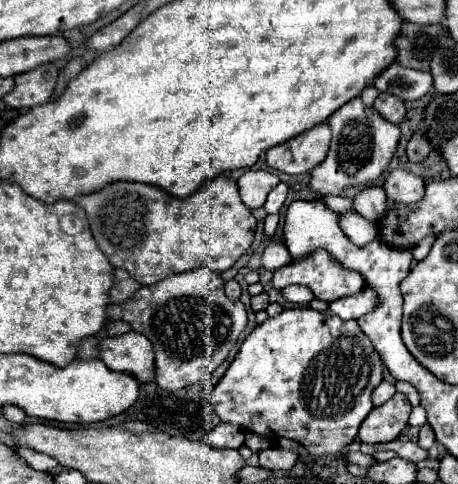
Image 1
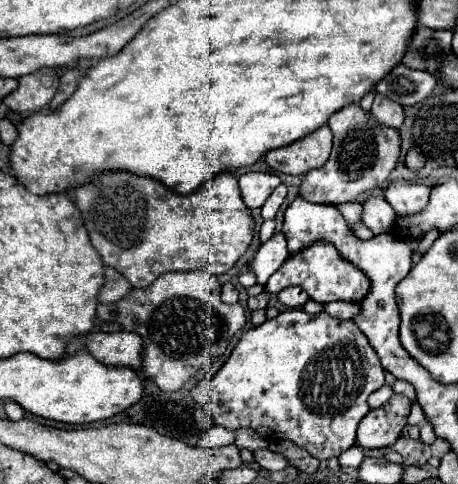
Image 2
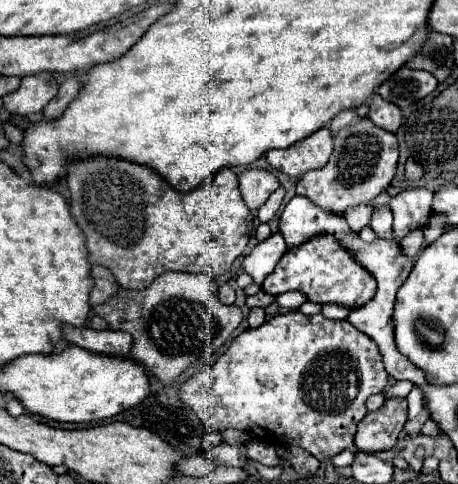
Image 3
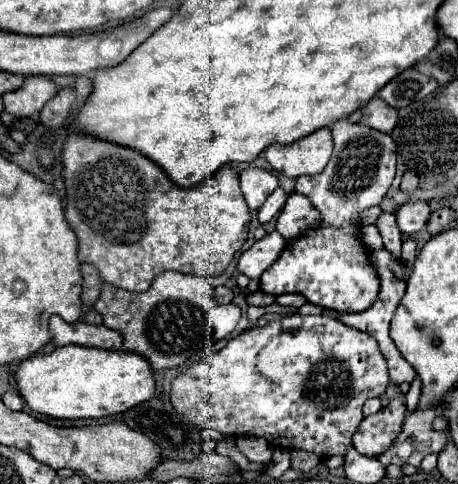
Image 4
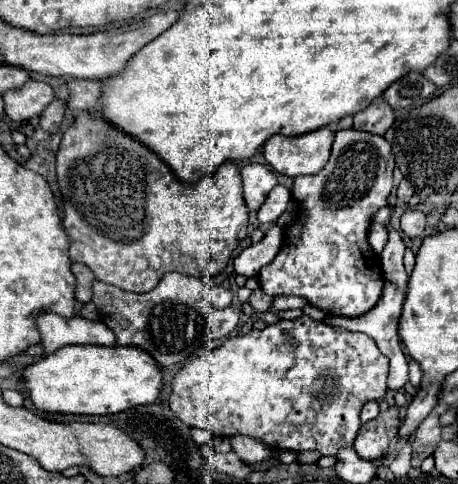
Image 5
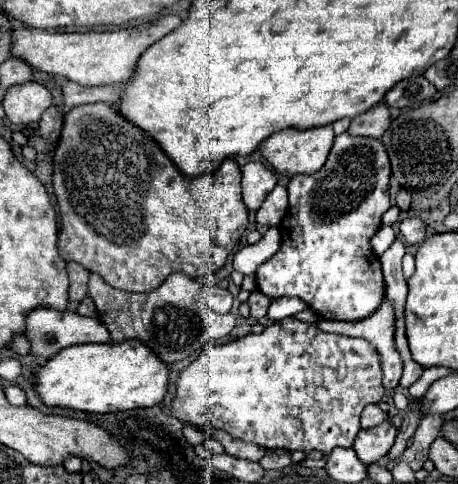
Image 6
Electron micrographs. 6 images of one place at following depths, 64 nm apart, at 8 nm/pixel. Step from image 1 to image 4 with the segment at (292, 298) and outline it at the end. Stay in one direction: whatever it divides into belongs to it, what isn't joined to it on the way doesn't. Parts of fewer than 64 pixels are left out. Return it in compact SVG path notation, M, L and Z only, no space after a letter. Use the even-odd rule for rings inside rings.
M282 294L282 296L276 296L276 302L280 306L294 306L294 308L300 308L302 304L306 304L304 296L300 294Z

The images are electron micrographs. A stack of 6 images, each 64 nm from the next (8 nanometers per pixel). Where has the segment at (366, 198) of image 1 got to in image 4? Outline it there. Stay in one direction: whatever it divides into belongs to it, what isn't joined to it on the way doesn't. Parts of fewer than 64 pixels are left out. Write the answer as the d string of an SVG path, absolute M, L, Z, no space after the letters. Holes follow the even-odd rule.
M382 212L378 222L376 222L382 238L384 238L384 248L392 254L396 262L400 262L400 250L402 250L402 234L396 226L396 218L390 212Z

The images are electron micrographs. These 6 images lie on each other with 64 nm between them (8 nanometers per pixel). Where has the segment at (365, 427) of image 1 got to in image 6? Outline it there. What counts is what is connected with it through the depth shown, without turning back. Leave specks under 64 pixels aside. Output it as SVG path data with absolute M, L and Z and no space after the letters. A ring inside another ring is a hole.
M390 422L376 428L362 428L354 440L354 452L364 464L380 462L392 448L396 434L398 430Z

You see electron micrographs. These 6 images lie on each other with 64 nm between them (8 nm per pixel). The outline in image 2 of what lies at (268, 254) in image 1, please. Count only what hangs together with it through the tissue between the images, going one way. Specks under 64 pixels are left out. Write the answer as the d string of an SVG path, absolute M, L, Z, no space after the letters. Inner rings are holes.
M274 234L268 242L264 242L258 252L252 258L250 270L256 274L256 282L260 286L264 286L268 282L268 278L282 266L282 262L288 258L288 248L286 248L286 240L282 234Z

